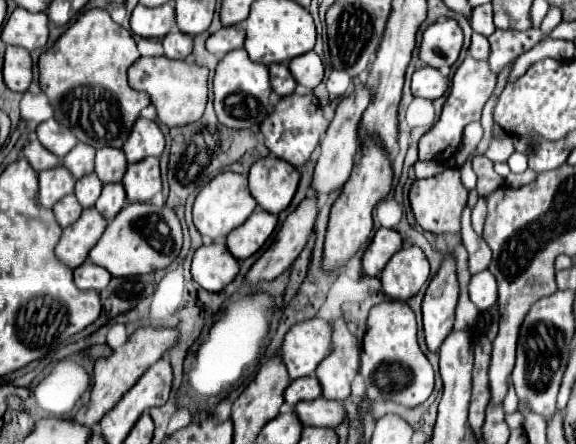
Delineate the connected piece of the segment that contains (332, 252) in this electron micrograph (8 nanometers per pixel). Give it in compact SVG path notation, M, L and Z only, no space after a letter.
M367 144L367 148L363 148L363 156L353 166L353 172L351 172L347 184L343 186L339 198L335 200L335 204L331 208L329 228L327 228L327 236L325 236L323 268L327 268L327 270L343 268L345 262L369 240L371 230L373 230L373 218L371 218L373 208L379 200L383 200L389 194L391 182L393 182L393 166L391 166L387 152L383 152L383 148L379 148L379 144Z

